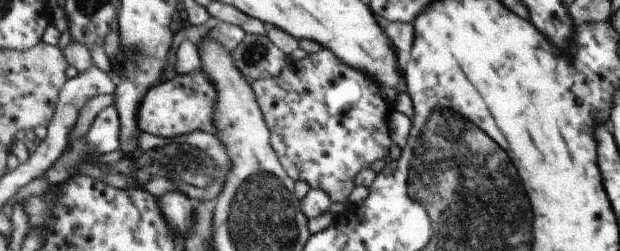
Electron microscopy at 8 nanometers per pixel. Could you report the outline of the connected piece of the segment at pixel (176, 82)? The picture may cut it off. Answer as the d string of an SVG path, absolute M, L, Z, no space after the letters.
M199 70L189 74L177 74L175 78L159 84L157 88L149 88L145 100L141 102L141 112L139 112L141 132L159 138L177 138L195 130L217 134L215 102L217 102L217 90L205 72Z

